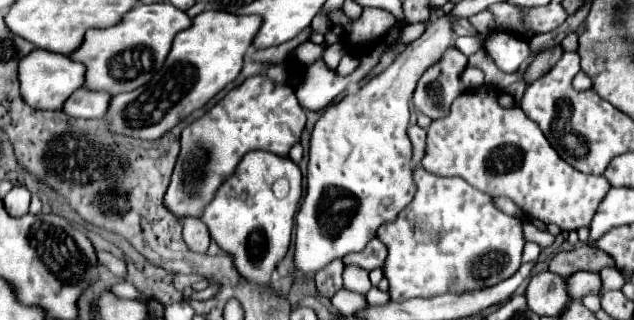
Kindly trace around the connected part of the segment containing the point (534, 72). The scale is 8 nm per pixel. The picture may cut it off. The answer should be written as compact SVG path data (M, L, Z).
M556 45L556 47L550 49L548 53L542 51L542 55L536 55L536 61L532 61L530 67L528 67L528 71L524 73L524 75L526 75L526 77L524 77L524 83L530 85L534 79L540 79L542 75L546 75L546 71L550 71L550 67L554 67L554 63L562 57L562 53L564 53L562 47Z

